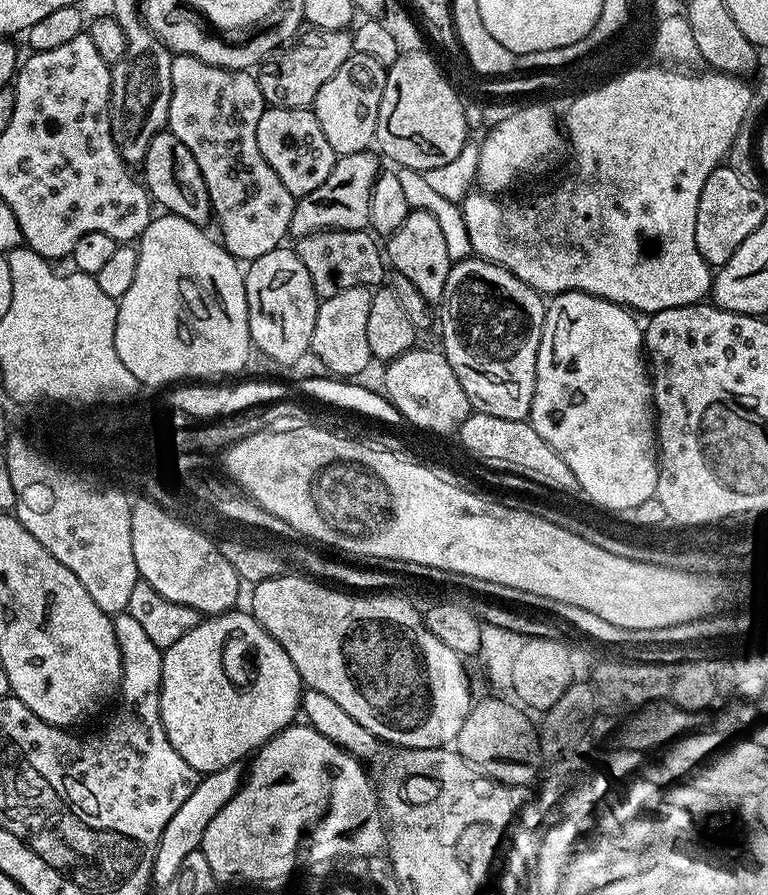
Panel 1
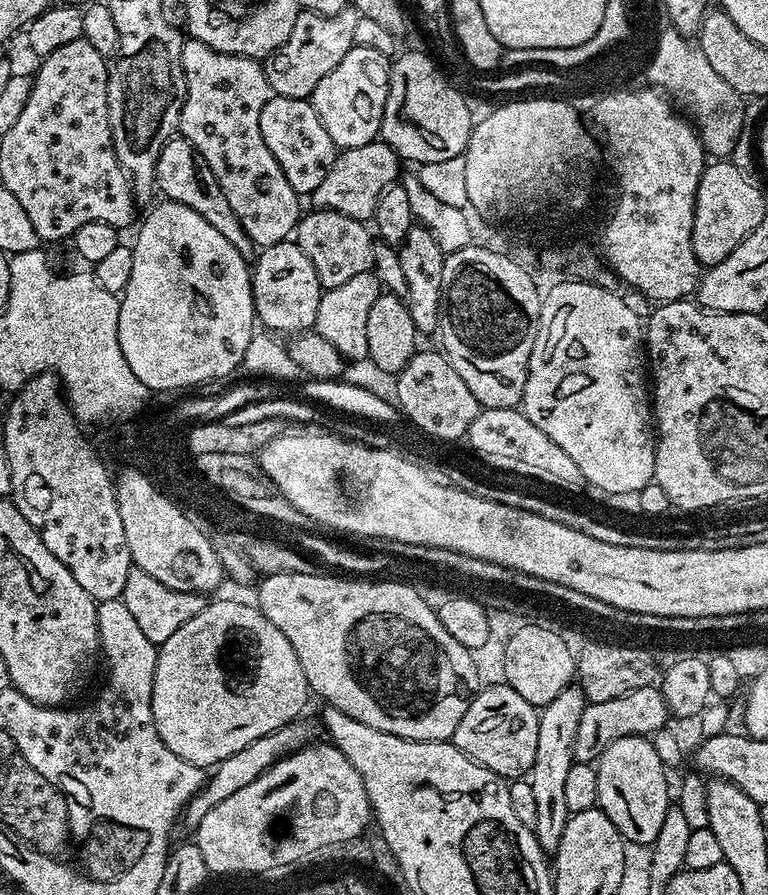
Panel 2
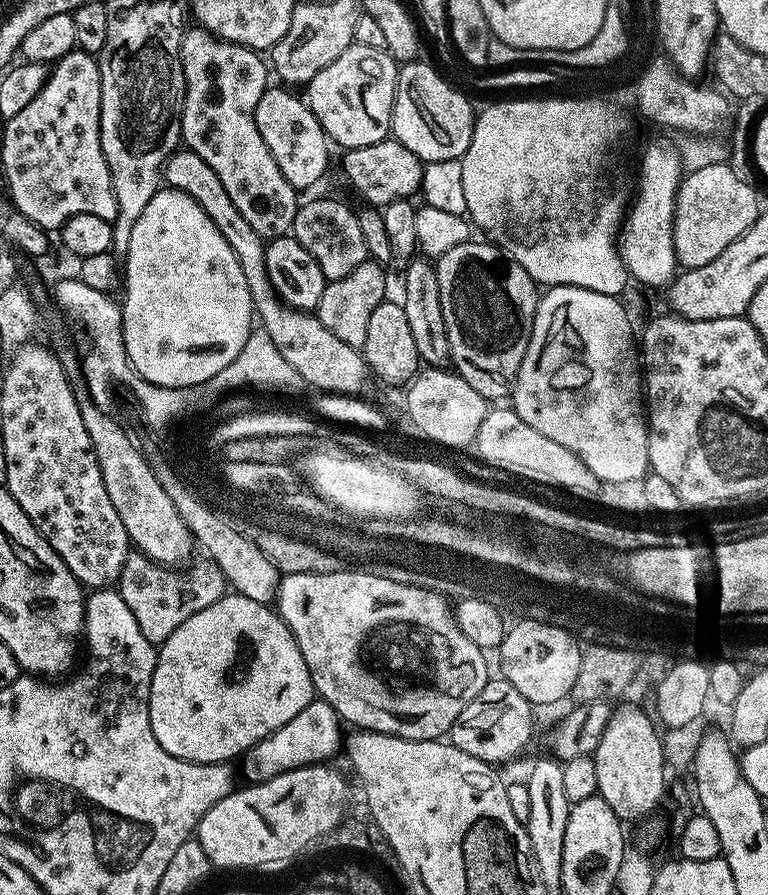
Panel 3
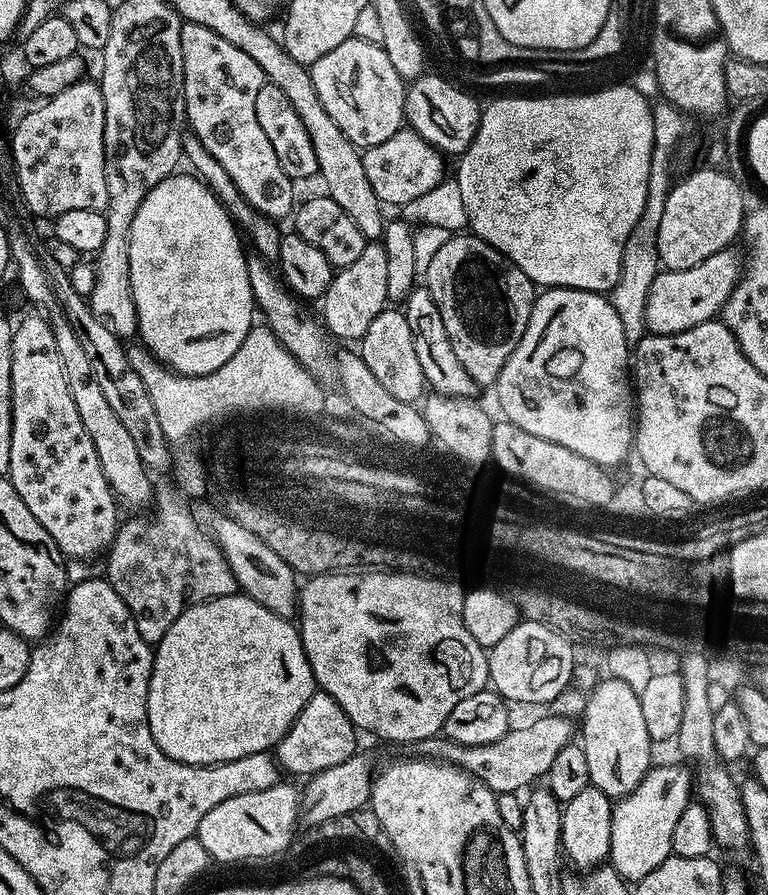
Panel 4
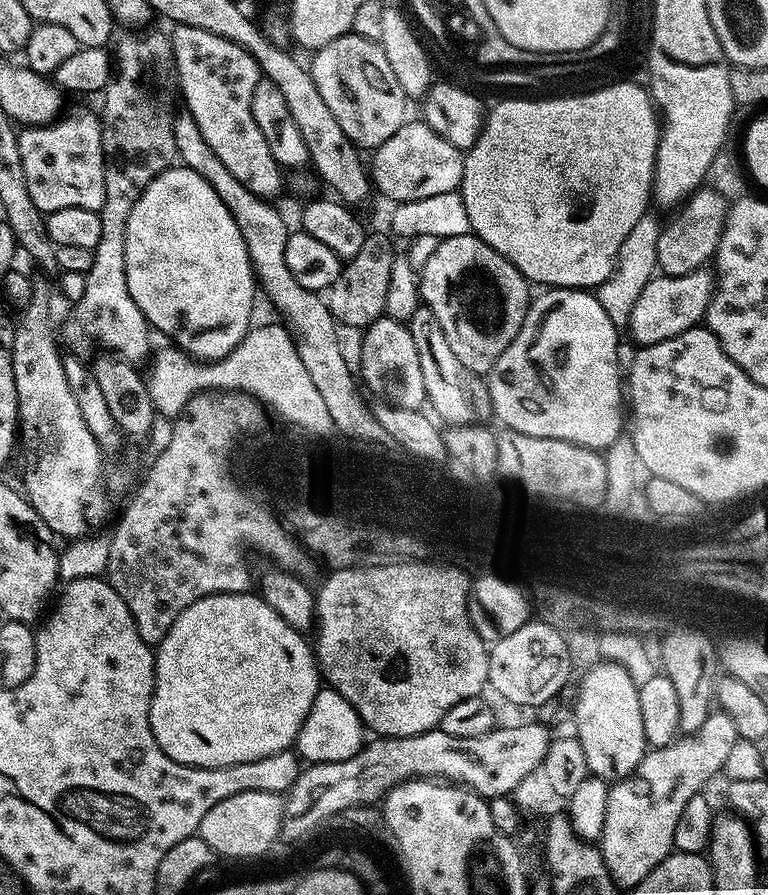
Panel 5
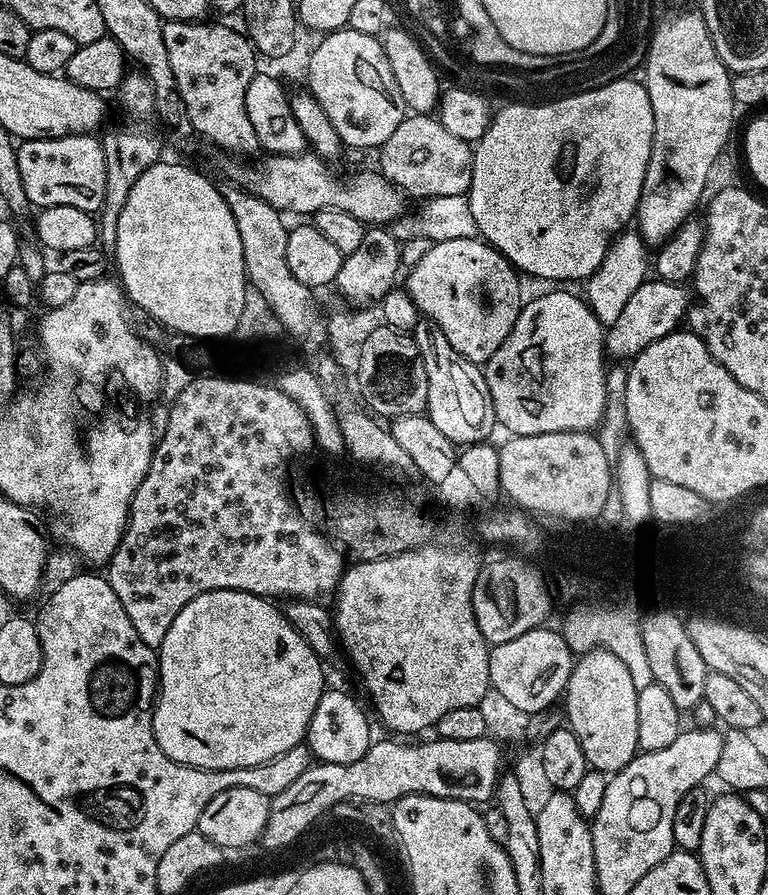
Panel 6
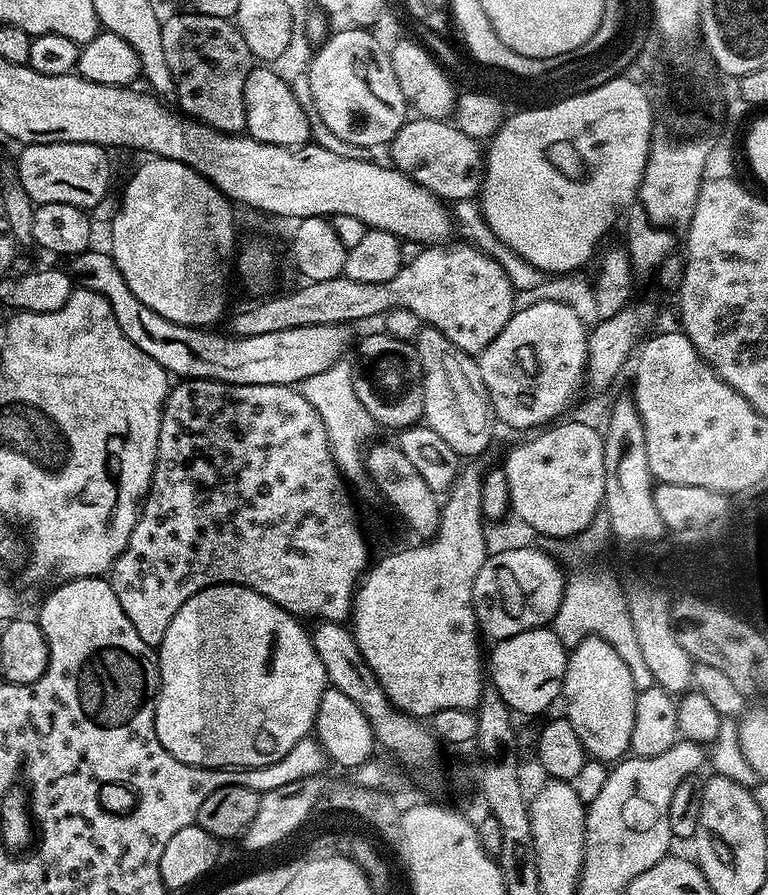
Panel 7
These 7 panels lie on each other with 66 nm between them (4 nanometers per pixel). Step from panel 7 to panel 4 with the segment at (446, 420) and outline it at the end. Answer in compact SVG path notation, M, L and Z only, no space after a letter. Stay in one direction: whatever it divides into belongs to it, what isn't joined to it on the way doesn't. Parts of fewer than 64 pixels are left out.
M426 286L412 289L408 299L403 301L402 311L406 322L410 322L410 330L414 334L414 350L418 353L418 362L422 365L427 387L440 394L451 394L465 398L475 397L478 386L470 374L466 374L466 366L458 362L458 354L454 354L454 346L450 346L450 334L446 334L446 322L442 322L442 314L438 310L438 302L430 294Z

